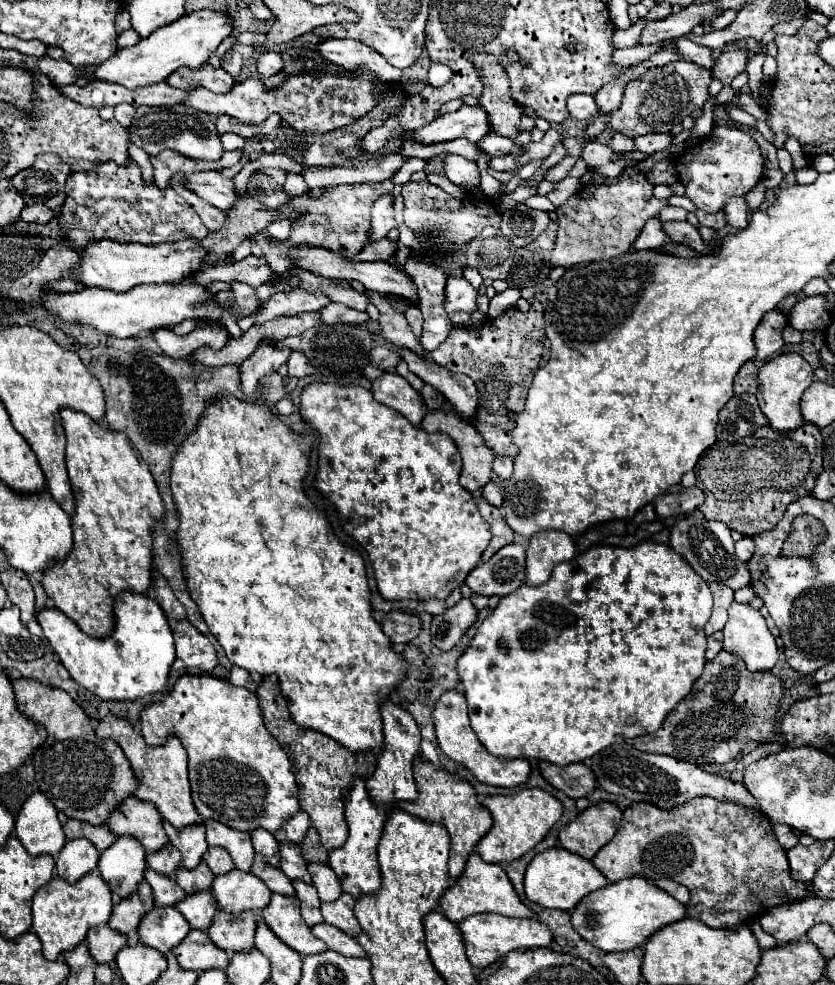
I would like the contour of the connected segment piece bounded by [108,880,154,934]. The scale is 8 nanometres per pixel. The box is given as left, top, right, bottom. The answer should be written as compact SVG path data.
M142 880L134 894L130 894L128 898L118 900L118 904L112 908L112 916L108 920L108 926L116 932L128 934L130 930L138 928L142 916L152 906L154 906L152 888L150 888L150 884L146 884L146 880Z

